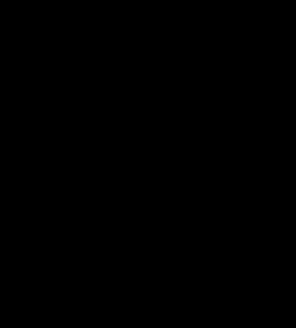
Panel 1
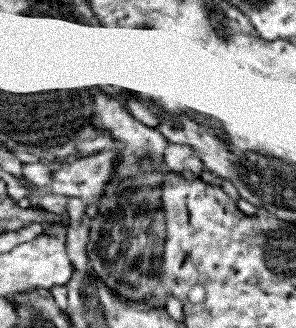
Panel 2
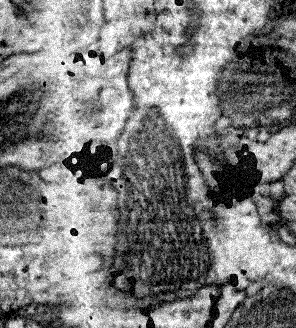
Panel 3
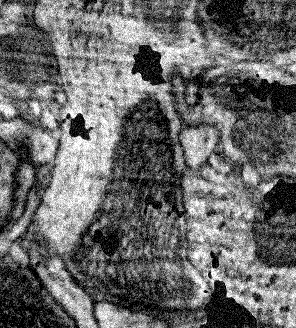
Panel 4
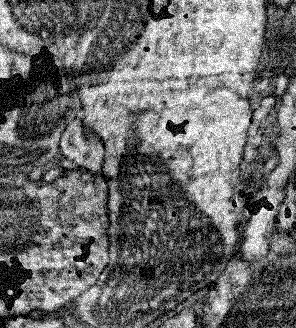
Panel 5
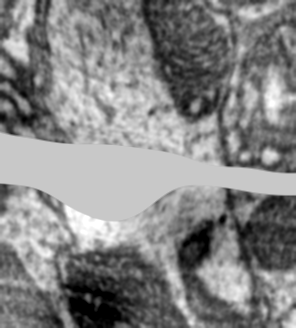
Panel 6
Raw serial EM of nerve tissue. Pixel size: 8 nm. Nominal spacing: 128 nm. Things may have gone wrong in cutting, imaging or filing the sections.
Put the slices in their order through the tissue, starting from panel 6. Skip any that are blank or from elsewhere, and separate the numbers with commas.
6, 5, 4, 3, 2

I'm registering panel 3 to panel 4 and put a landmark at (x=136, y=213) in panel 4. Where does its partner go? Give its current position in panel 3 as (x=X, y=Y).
(x=159, y=226)

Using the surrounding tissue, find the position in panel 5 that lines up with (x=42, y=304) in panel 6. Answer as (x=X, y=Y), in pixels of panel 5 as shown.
(x=247, y=290)

